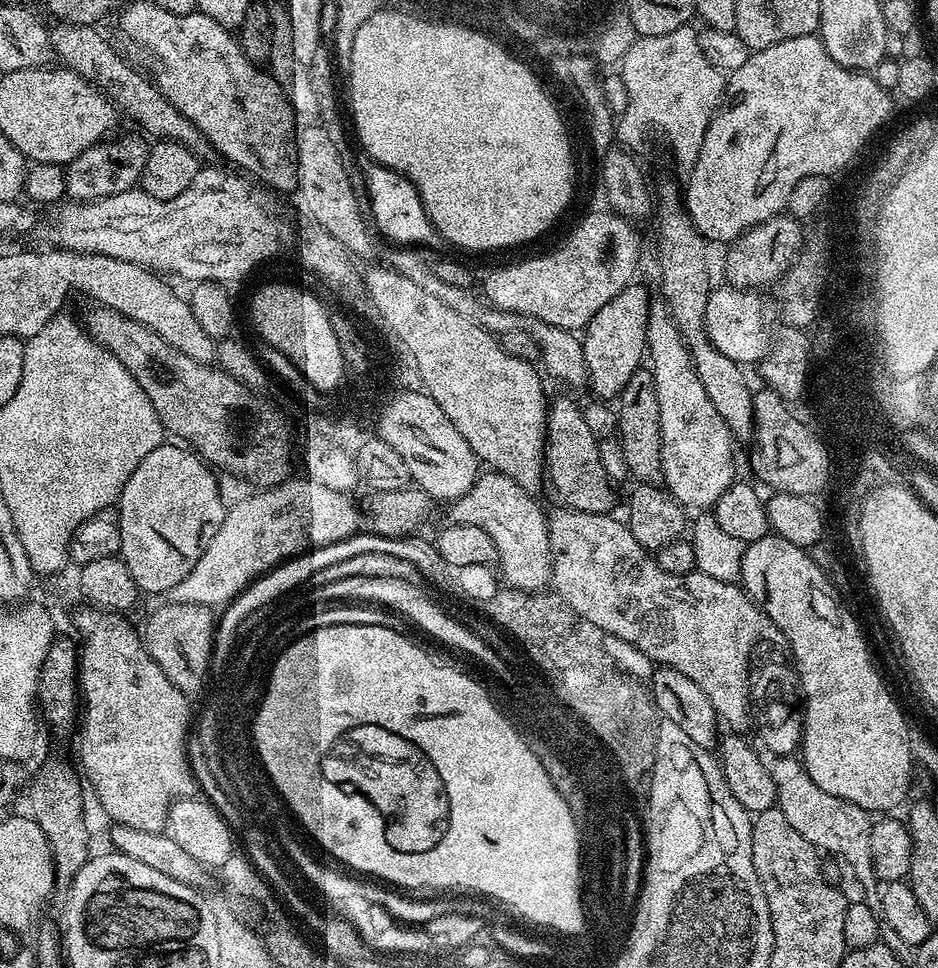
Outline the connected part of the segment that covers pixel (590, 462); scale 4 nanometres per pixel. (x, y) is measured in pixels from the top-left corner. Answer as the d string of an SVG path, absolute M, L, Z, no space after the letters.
M560 396L551 401L548 409L546 433L546 480L556 491L561 505L577 508L579 512L611 513L614 485L608 480L606 470L600 464L598 441L581 416L581 405Z

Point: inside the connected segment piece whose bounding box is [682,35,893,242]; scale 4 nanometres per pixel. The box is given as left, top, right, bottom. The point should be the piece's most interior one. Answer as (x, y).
(790, 111)

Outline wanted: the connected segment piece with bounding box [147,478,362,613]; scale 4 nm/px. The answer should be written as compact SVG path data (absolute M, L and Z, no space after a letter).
M290 478L269 489L254 492L254 495L242 499L233 507L231 505L225 511L222 526L215 532L214 538L205 543L202 558L198 558L194 570L190 570L190 574L186 574L186 578L182 578L178 586L170 586L170 590L151 593L147 597L147 611L157 612L162 606L171 604L201 604L213 610L219 609L221 606L231 604L249 585L277 565L308 552L323 532L329 536L327 537L329 541L335 542L345 540L361 531L362 512L357 501L355 504L348 492L330 489L307 478L296 479Z

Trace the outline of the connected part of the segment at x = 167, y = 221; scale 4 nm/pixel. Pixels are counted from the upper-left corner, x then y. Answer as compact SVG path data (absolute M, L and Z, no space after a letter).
M201 167L200 172L194 174L194 182L190 182L190 186L182 190L178 198L169 200L150 198L142 190L133 190L91 202L61 203L53 211L57 212L52 216L51 243L57 248L65 248L67 252L93 252L110 258L122 258L126 262L140 264L143 268L151 268L157 274L173 272L191 282L236 280L254 271L259 260L268 260L283 250L288 220L263 187L232 172Z

